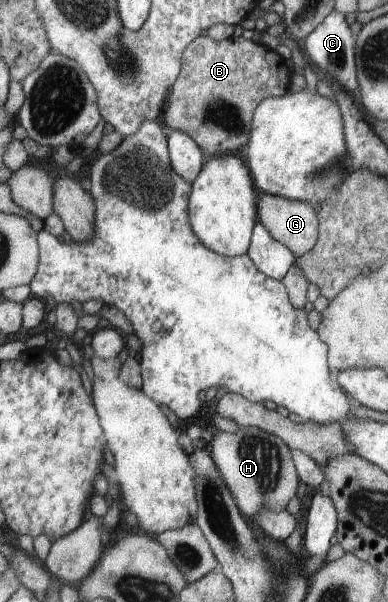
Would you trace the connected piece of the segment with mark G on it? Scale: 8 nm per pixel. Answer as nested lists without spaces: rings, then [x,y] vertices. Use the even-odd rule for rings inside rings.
[[[261,193],[258,200],[258,216],[259,222],[262,222],[269,229],[270,234],[278,242],[288,246],[297,258],[311,252],[319,242],[321,229],[318,207],[310,202]]]

